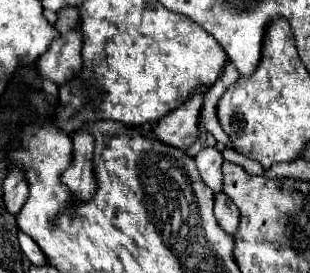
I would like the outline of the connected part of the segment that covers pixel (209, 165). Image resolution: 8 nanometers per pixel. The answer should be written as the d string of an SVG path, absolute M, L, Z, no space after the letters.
M212 146L212 148L202 148L196 156L196 164L200 170L202 180L214 190L220 192L222 190L222 150Z

